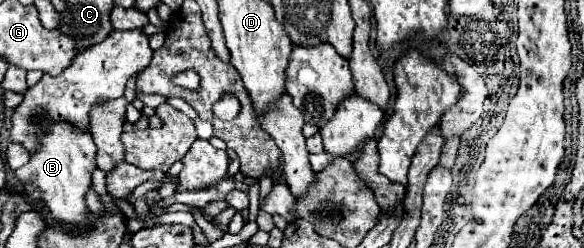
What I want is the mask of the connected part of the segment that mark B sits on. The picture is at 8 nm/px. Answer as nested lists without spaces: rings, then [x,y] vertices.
[[[56,121],[38,137],[38,143],[40,147],[34,151],[30,161],[16,171],[16,179],[22,183],[24,193],[28,193],[30,199],[44,201],[54,219],[84,227],[88,219],[84,193],[90,189],[90,175],[96,169],[96,145],[92,135],[68,121]]]

